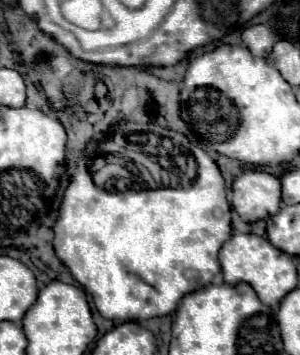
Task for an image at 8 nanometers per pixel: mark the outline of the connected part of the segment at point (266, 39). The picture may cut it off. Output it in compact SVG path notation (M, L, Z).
M255 24L243 30L243 44L253 52L253 56L267 58L273 50L273 44L277 42L275 32L263 24Z

